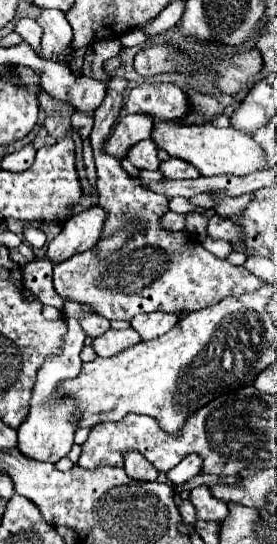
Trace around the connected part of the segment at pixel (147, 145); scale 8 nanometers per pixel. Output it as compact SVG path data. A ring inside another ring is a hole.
M143 140L127 152L129 162L139 168L139 170L157 170L159 168L159 158L157 158L157 148L151 140Z

